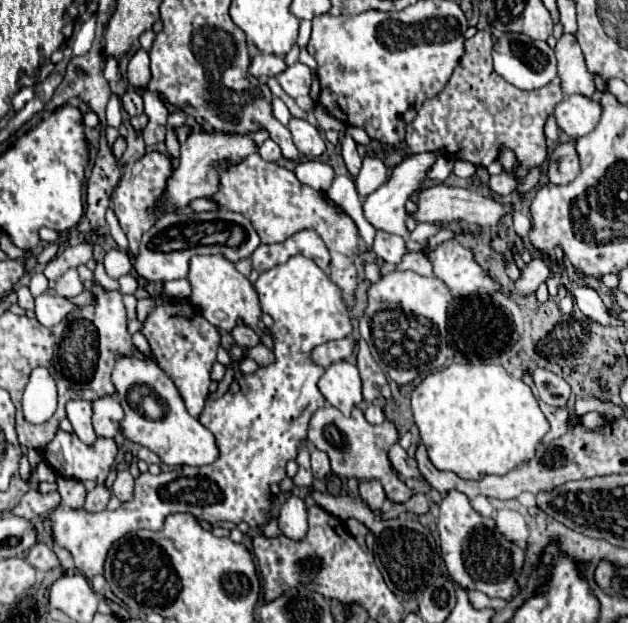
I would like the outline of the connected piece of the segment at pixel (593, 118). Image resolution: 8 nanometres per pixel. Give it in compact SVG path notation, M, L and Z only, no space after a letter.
M569 95L555 107L559 129L573 139L589 135L597 127L601 113L601 105L583 95Z

